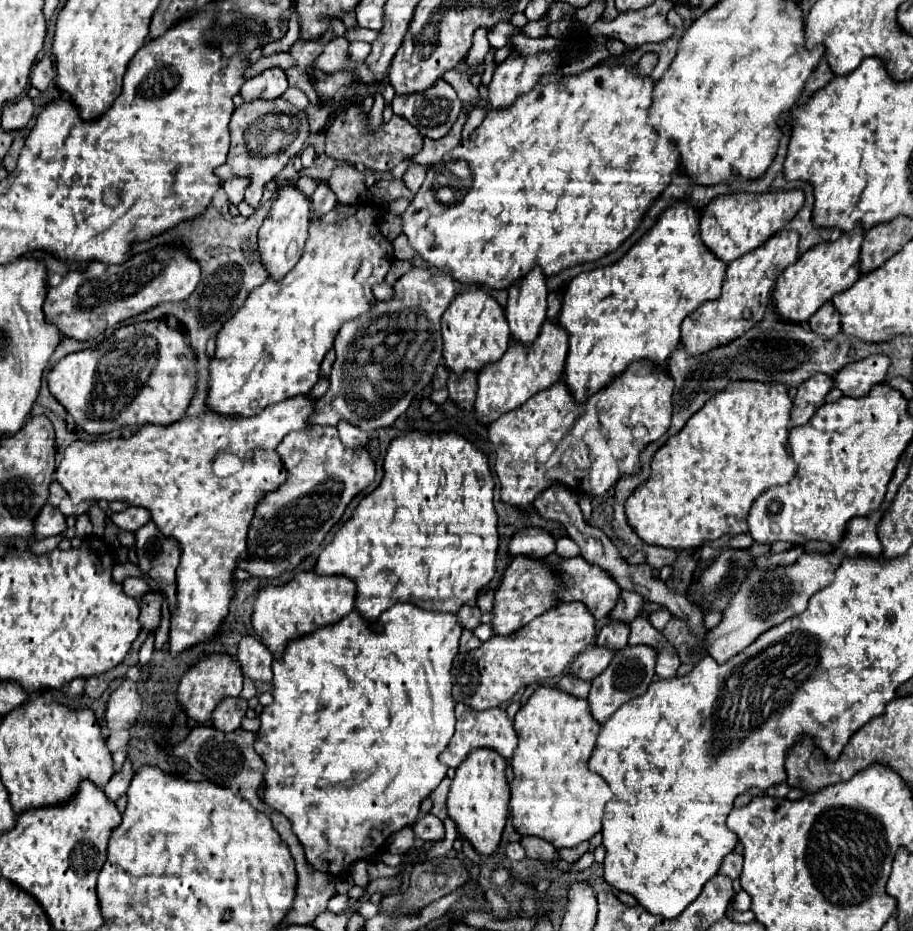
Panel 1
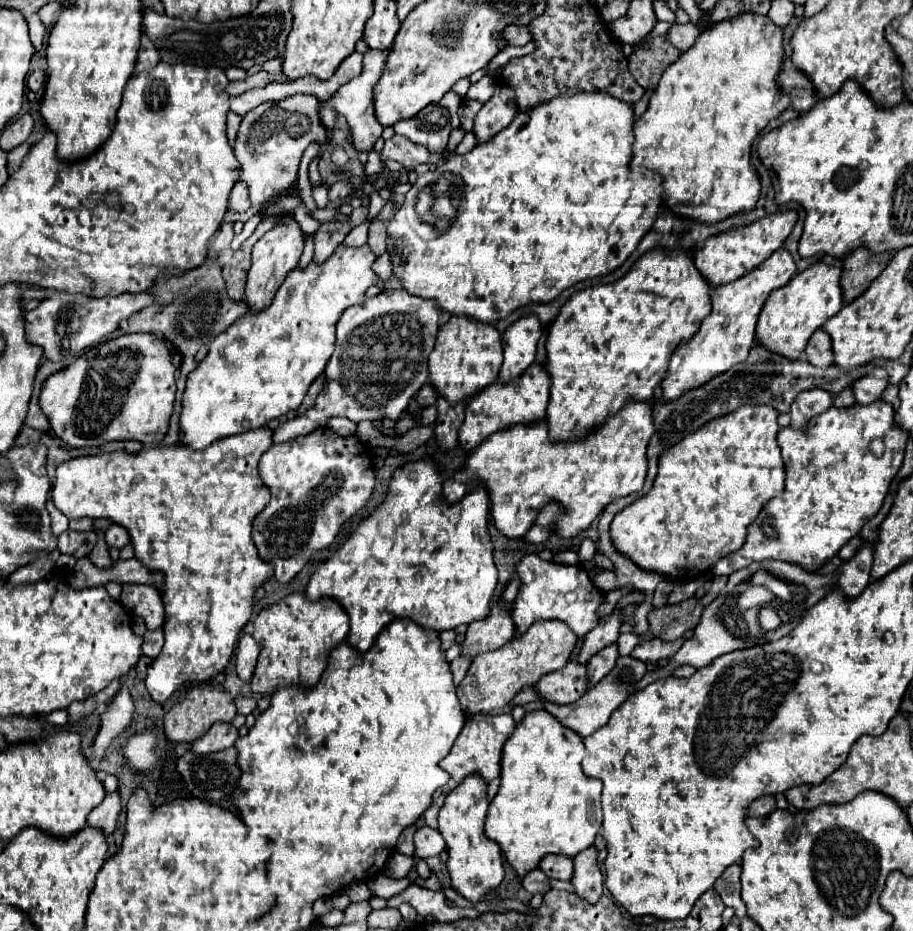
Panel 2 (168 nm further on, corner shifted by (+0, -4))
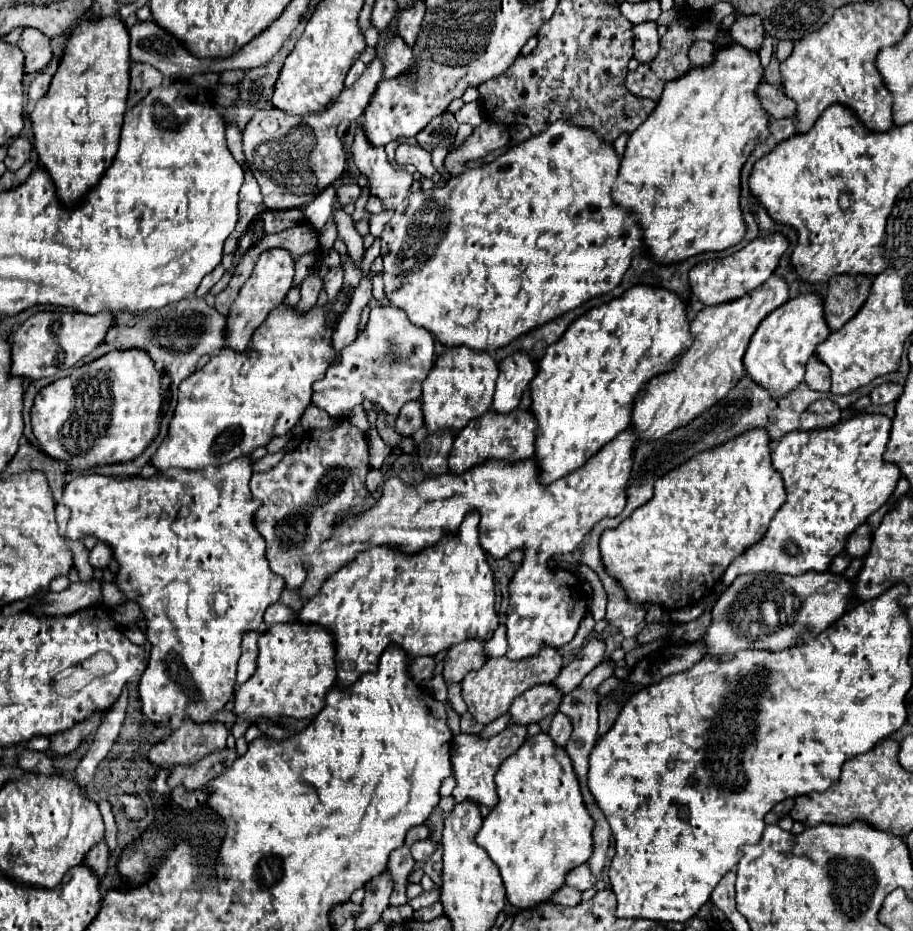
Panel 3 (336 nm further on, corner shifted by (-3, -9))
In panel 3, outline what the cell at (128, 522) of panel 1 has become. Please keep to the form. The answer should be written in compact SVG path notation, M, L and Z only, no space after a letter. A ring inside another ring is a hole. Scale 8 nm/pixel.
M96 542L96 546L90 550L88 562L92 564L92 568L106 568L106 564L112 560L112 550L108 544Z

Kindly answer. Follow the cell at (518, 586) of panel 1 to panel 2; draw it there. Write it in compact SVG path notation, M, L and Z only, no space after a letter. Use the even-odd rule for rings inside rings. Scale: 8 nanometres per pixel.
M501 599L483 621L471 623L467 629L467 637L463 641L461 655L475 657L485 651L495 651L507 641L511 641L513 635L517 633L511 611L513 609L507 607L505 601Z

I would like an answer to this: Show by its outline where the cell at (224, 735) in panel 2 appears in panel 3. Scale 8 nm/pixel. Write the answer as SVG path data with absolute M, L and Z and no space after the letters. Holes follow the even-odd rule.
M216 750L192 766L176 766L168 776L168 786L184 786L188 792L202 788L208 780L218 778L236 760L236 750Z

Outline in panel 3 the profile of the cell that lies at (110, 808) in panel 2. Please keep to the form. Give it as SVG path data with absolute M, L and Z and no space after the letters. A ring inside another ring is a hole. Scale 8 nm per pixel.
M100 842L96 848L92 848L84 860L84 864L102 880L108 868L108 848L106 842Z

